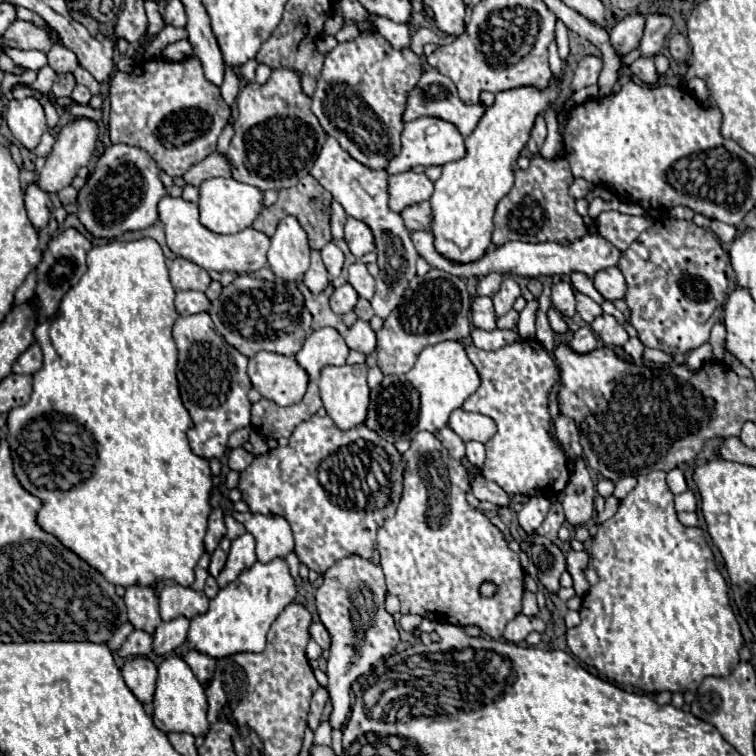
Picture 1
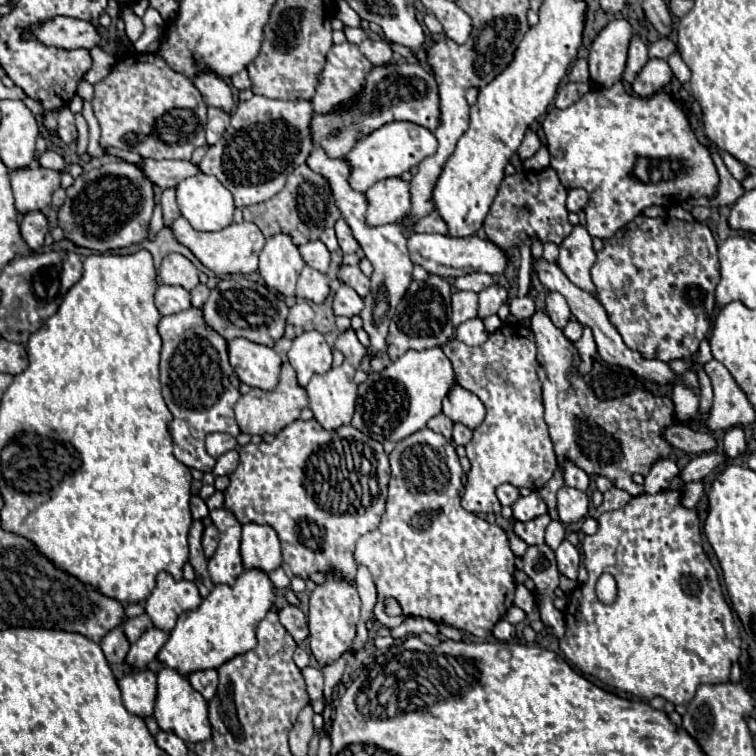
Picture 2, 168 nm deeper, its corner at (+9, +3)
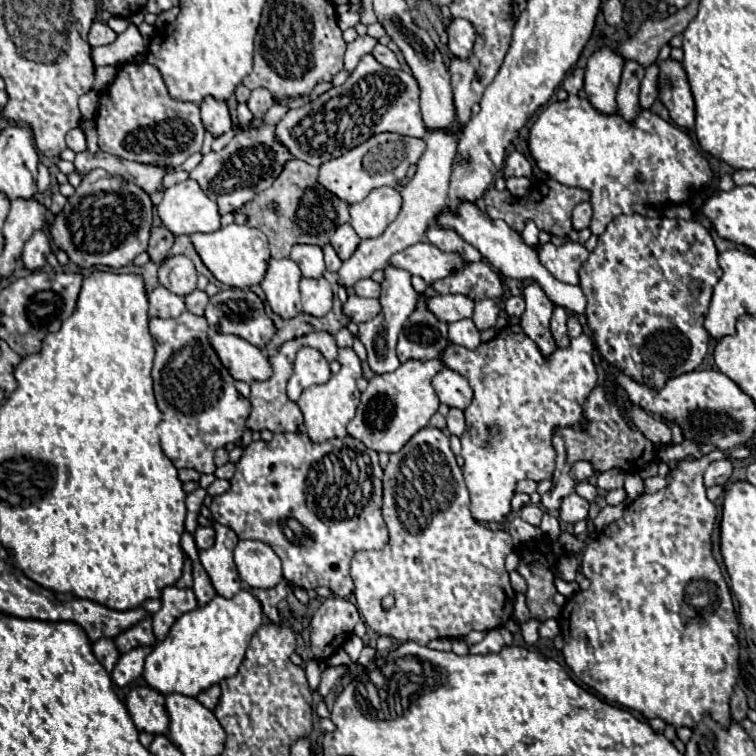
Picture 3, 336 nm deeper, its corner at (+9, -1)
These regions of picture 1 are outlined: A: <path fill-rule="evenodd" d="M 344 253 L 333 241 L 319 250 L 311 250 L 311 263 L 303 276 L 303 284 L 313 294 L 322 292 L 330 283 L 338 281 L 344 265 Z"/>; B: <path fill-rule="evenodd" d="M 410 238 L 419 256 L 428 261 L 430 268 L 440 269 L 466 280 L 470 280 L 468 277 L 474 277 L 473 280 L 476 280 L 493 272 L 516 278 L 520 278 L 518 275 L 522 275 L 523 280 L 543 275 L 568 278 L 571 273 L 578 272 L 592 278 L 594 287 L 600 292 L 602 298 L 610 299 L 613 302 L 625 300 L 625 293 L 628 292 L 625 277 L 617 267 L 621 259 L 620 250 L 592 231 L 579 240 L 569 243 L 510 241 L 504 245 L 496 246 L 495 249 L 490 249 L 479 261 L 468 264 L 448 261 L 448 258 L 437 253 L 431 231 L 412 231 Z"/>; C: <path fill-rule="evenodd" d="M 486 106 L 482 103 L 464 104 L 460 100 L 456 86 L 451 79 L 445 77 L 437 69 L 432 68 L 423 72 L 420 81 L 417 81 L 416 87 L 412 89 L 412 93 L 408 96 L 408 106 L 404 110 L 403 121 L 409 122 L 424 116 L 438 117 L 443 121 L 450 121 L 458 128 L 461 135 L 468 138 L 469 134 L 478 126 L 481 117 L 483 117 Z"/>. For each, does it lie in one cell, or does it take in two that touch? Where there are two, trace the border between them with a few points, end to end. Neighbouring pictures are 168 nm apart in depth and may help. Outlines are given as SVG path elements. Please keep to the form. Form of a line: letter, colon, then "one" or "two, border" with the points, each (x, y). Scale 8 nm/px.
A: two, border (319, 250), (321, 261), (332, 281)
B: two, border (616, 266), (613, 265), (601, 269), (592, 278)
C: one

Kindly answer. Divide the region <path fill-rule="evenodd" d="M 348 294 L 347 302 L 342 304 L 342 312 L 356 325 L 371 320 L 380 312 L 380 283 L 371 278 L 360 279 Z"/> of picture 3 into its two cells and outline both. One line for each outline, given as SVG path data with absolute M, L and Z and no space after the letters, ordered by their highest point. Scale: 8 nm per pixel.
M371 278L360 279L351 290L362 298L379 299L380 283L374 282Z
M348 291L349 298L342 304L342 312L349 321L356 325L371 320L380 312L380 302L375 298L362 298L354 291Z

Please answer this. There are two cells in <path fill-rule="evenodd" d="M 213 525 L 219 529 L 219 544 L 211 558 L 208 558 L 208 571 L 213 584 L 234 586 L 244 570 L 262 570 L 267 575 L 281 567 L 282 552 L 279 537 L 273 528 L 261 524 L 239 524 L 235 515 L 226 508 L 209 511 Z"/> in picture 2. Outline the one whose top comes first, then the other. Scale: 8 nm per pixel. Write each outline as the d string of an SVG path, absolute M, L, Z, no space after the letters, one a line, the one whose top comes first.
M216 508L209 511L213 525L219 529L219 544L211 558L208 558L208 571L213 584L228 584L234 586L245 567L241 560L240 542L242 524L235 515L226 508Z
M261 524L242 525L240 554L247 570L262 570L267 575L281 567L279 537L273 528Z

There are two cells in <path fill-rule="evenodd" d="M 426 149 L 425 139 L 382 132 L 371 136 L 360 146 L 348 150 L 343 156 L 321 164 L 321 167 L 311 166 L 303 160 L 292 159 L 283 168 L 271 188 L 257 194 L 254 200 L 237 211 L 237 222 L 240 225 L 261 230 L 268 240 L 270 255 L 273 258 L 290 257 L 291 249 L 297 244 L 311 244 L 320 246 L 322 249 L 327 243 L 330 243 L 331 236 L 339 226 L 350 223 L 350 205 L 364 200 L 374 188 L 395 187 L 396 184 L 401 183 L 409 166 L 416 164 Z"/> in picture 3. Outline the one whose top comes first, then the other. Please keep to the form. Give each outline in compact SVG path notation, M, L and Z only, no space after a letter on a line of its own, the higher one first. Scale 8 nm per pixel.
M393 132L375 134L360 146L348 150L343 156L321 164L318 174L319 183L347 204L356 204L364 200L374 188L395 187L396 184L401 183L409 166L416 164L426 149L425 139Z
M292 159L271 188L257 194L254 200L237 211L240 225L257 228L265 234L273 258L290 257L291 249L297 244L311 244L322 249L330 243L339 226L350 223L350 205L324 188L319 183L318 174L319 167Z

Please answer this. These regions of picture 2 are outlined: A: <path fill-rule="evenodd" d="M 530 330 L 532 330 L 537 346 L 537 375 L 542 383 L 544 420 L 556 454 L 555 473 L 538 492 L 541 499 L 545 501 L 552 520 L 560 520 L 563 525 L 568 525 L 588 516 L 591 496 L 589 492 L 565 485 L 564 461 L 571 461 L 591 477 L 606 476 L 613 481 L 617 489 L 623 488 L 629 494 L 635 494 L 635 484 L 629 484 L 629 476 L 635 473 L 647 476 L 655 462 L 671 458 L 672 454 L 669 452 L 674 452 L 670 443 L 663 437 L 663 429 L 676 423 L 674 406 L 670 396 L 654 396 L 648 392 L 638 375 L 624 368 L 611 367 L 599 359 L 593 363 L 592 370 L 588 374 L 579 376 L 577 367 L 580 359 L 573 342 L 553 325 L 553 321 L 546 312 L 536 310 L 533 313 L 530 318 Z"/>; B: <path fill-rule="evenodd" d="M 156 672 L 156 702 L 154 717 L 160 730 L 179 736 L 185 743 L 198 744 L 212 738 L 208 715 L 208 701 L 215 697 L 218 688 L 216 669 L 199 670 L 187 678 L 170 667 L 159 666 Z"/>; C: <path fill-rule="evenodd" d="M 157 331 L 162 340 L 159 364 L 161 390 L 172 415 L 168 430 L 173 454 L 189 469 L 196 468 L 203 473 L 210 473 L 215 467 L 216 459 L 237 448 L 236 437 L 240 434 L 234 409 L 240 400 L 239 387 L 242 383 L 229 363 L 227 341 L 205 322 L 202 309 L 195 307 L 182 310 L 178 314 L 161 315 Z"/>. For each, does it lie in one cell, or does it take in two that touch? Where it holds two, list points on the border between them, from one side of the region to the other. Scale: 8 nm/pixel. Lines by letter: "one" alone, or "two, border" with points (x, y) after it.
A: two, border (565, 486), (563, 485), (555, 495), (555, 508), (558, 519)
B: two, border (188, 678), (190, 685), (207, 701)
C: two, border (235, 437), (230, 433), (212, 432), (205, 438), (206, 451), (216, 458)

